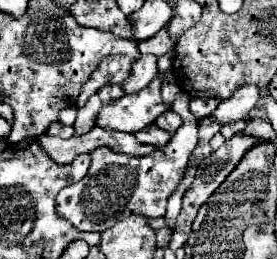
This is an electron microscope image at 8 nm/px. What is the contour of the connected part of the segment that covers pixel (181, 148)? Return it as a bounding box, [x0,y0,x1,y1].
[57,96,197,232]

